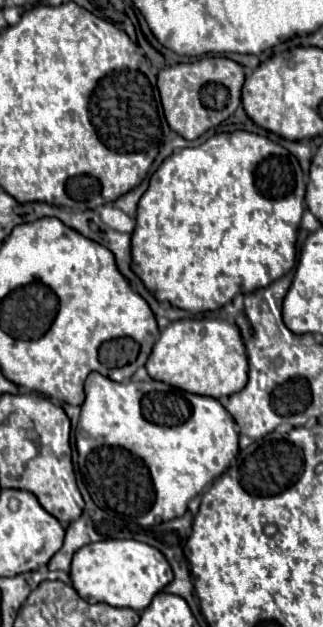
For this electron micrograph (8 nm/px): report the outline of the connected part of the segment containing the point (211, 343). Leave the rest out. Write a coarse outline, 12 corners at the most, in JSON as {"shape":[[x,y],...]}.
{"shape":[[213,317],[172,321],[146,371],[204,397],[248,381],[240,329]]}

